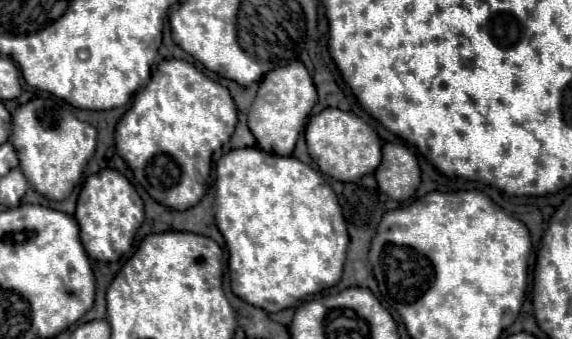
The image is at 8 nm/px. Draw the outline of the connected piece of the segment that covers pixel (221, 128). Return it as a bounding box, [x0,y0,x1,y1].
[115,59,237,211]

